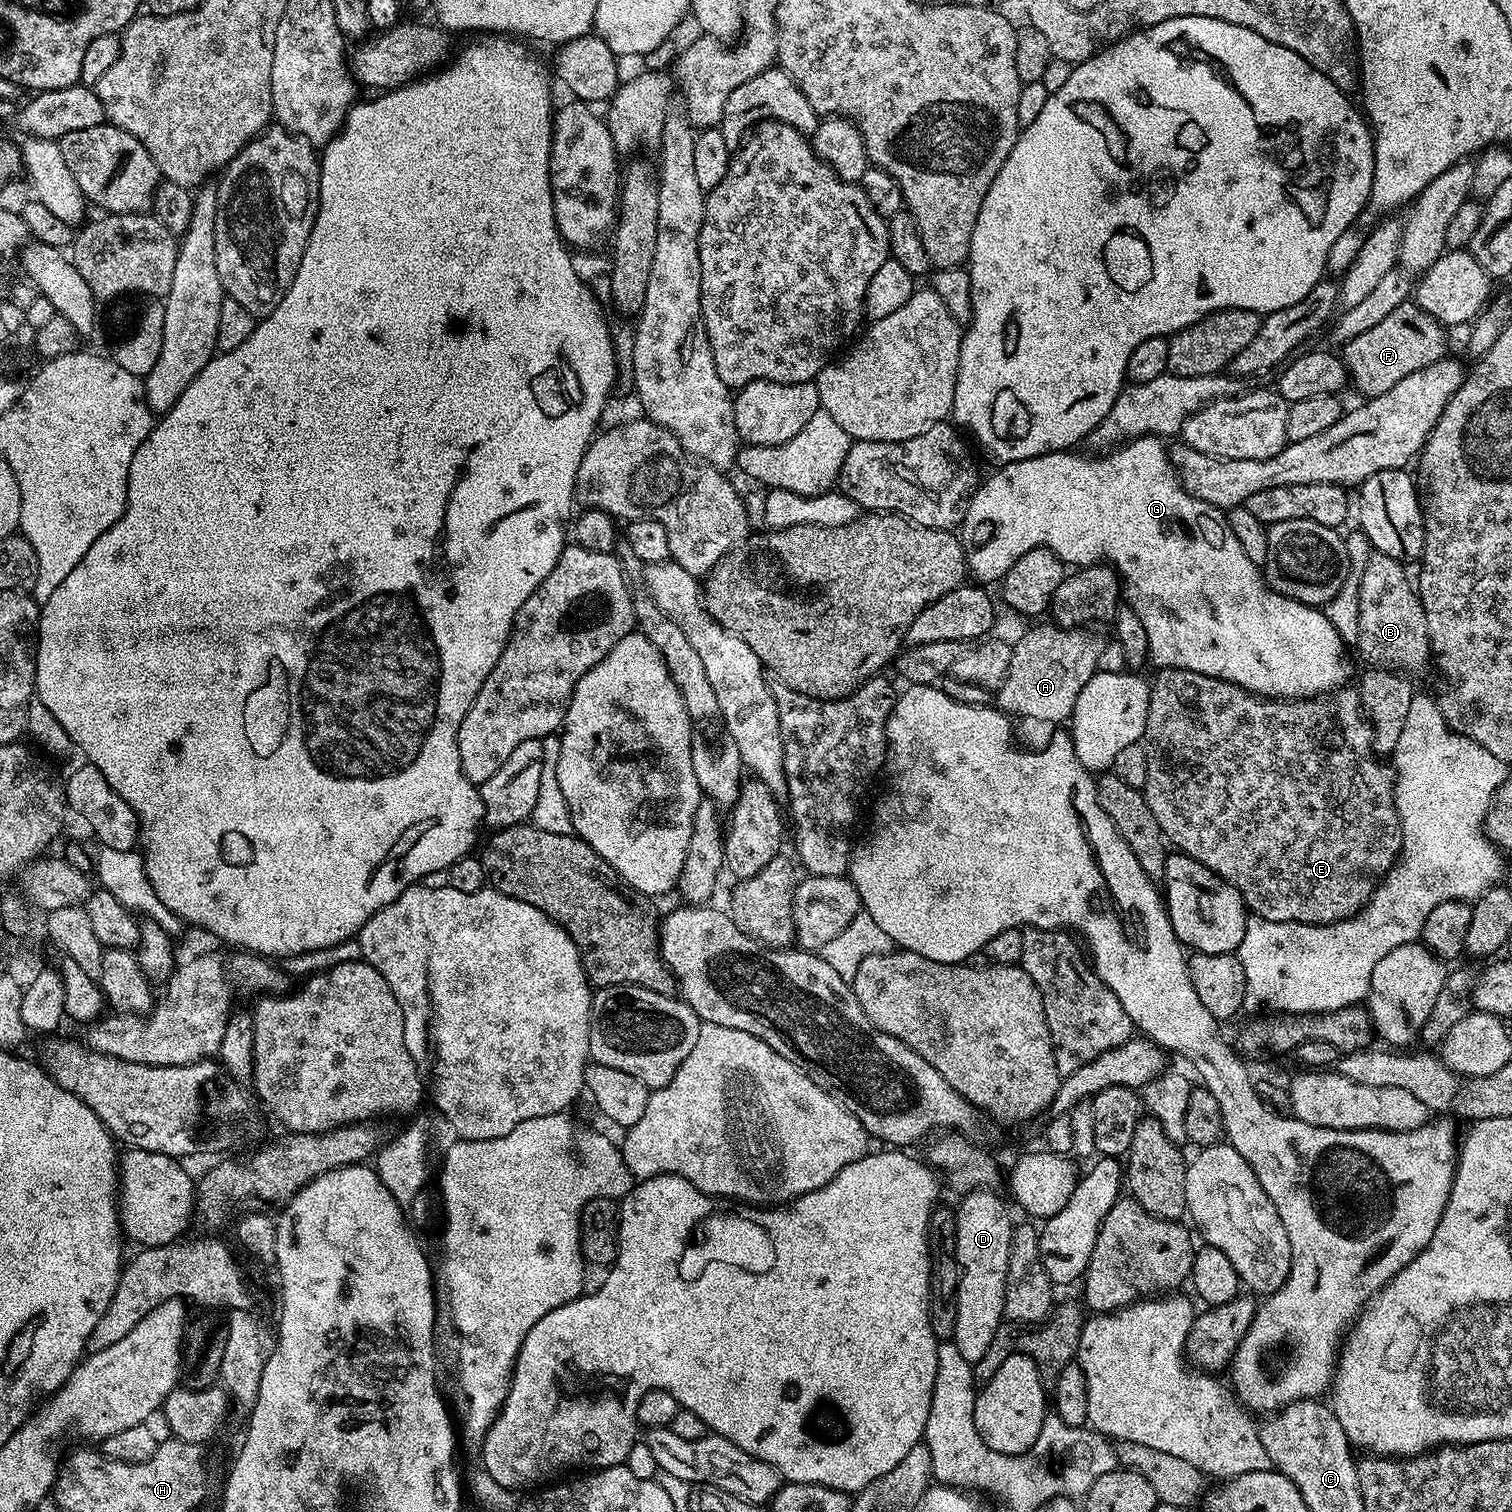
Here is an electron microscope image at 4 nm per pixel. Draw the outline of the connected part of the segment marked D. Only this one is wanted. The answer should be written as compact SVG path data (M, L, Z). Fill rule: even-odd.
M981 1190L967 1193L960 1205L955 1205L956 1213L956 1262L960 1265L960 1283L956 1286L954 1303L956 1305L956 1325L952 1340L962 1353L962 1358L970 1365L980 1361L982 1354L990 1350L990 1342L994 1342L996 1331L1005 1319L1004 1295L1006 1294L1006 1270L1010 1262L1010 1242L1014 1220L1008 1217L1008 1208L996 1197L992 1190Z

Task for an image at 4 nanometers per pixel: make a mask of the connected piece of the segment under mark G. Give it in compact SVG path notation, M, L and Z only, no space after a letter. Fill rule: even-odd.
M1139 436L1137 440L1130 440L1127 444L1119 445L1107 454L1075 456L1077 453L1072 450L1047 452L1041 456L1014 460L1000 466L1000 469L989 480L987 477L977 487L964 515L964 523L958 532L964 546L964 557L968 563L969 573L973 577L976 575L977 581L1003 581L1010 566L1014 566L1014 562L1018 562L1018 558L1026 554L1026 550L1035 548L1048 548L1066 566L1076 568L1088 568L1091 564L1107 562L1118 573L1118 579L1122 585L1122 596L1127 607L1132 608L1134 614L1138 614L1138 619L1146 630L1148 660L1156 663L1157 669L1181 668L1198 674L1206 674L1210 678L1237 684L1239 688L1244 688L1247 692L1270 700L1309 700L1312 696L1323 696L1335 692L1347 681L1344 679L1348 676L1348 660L1344 657L1345 640L1319 607L1291 600L1270 587L1268 581L1264 579L1263 571L1257 564L1250 562L1242 546L1238 546L1238 538L1234 538L1227 519L1221 518L1221 509L1194 498L1180 485L1180 477L1176 475L1176 470L1172 467L1169 449L1167 447L1164 449L1164 444L1165 441L1158 436Z

